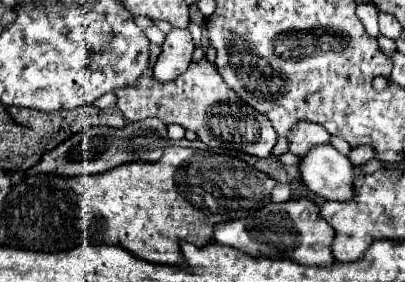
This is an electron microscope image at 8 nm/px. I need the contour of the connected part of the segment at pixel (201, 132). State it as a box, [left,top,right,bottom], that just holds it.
[117,56,277,158]

